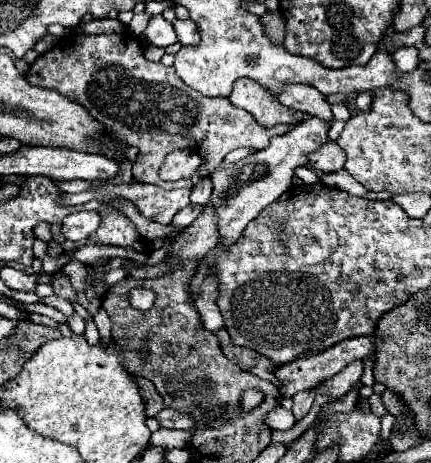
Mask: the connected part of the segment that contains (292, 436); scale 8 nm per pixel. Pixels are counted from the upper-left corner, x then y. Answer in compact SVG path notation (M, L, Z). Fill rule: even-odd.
M316 395L313 406L308 414L301 420L297 421L291 429L286 431L272 430L272 441L275 442L275 444L281 443L290 447L294 440L297 440L306 429L314 424L320 414L322 406L326 405L326 403L333 402L334 400L336 400L336 398L329 395Z

